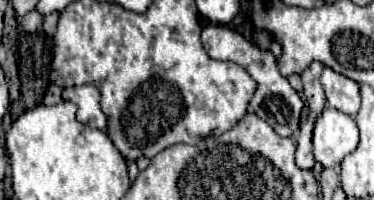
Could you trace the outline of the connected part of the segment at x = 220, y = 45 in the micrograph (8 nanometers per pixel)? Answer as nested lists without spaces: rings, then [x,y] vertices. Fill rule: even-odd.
[[[208,24],[202,28],[202,46],[210,58],[236,62],[242,68],[246,68],[248,74],[258,82],[258,90],[248,108],[250,112],[254,112],[262,120],[266,120],[280,136],[292,136],[292,132],[298,130],[300,112],[304,108],[304,102],[302,102],[300,94],[290,86],[288,78],[284,78],[280,74],[278,60],[270,50],[260,50],[252,42],[242,40],[242,34],[238,34],[236,30],[230,30],[228,26],[218,26],[218,24]]]

